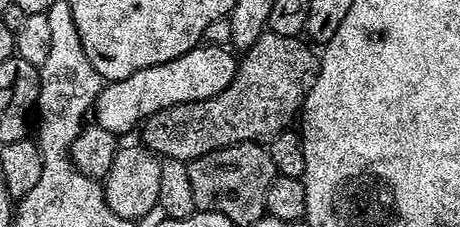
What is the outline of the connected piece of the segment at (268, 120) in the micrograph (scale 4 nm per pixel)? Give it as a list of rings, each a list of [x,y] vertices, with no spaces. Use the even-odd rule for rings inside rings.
[[[266,30],[257,39],[255,46],[244,49],[237,65],[235,78],[231,78],[227,90],[206,100],[167,106],[151,114],[140,125],[140,143],[164,159],[188,162],[207,154],[213,148],[225,148],[228,144],[268,141],[274,134],[290,127],[298,119],[305,102],[307,77],[314,71],[315,56],[309,53],[310,45],[300,44],[301,42],[296,36],[284,36]]]

